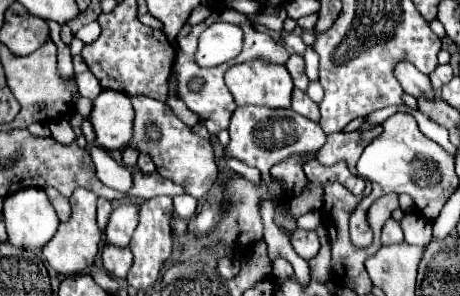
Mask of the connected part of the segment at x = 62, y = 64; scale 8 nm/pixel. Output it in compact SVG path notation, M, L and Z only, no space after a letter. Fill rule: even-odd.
M48 23L50 25L50 33L52 33L52 41L57 46L58 55L57 55L57 67L60 75L67 79L70 76L74 75L72 55L68 45L66 45L60 37L60 25L58 23Z

